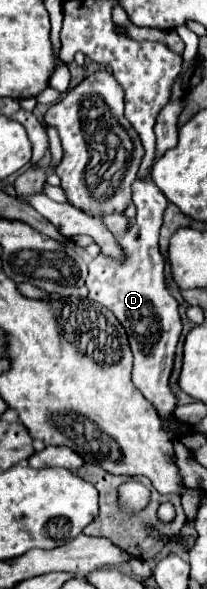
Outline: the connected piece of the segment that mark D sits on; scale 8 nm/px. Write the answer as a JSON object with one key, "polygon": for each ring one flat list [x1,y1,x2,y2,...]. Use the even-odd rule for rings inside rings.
{"polygon":[[152,168,144,178,136,178,132,184,132,204,136,206,136,220,128,234,118,236,118,242,126,250,124,262,106,260,106,256,96,256,88,264,86,288,88,298,104,304,126,328,130,348,134,354,132,382,144,394,144,398,158,410,160,418,166,422,174,436,184,432,174,410,178,408,178,398,172,392,170,376,176,358,176,346,182,334,182,320,178,314,178,300,168,292,164,282,164,258,158,250,158,234,162,226,162,214,168,206,166,196,156,188,152,180]]}

